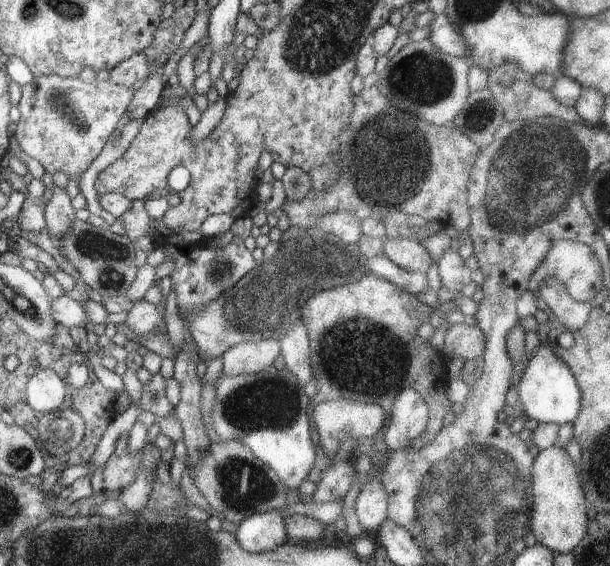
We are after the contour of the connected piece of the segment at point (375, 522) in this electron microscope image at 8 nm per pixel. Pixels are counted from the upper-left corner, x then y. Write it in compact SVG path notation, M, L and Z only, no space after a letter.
M372 479L368 484L364 484L361 488L356 504L354 504L354 512L358 523L362 530L375 530L389 519L388 513L388 496L383 484L378 479Z

